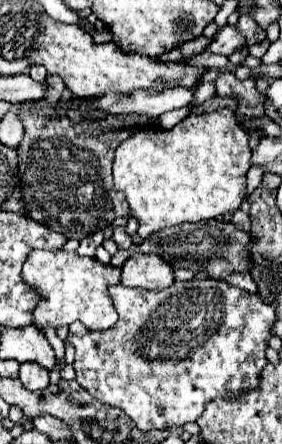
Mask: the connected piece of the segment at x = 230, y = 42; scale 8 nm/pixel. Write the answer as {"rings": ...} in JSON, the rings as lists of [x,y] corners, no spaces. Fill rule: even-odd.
{"rings":[[[226,25],[226,27],[222,27],[222,29],[216,33],[216,37],[214,37],[214,41],[210,43],[208,51],[218,53],[218,55],[226,55],[226,57],[228,57],[228,55],[232,55],[234,51],[244,49],[244,47],[246,47],[244,35],[242,35],[236,27]]]}

